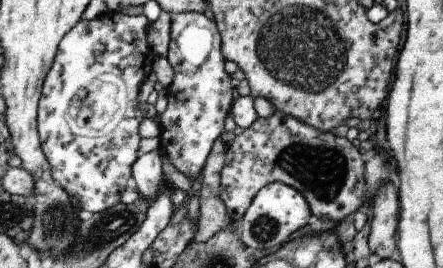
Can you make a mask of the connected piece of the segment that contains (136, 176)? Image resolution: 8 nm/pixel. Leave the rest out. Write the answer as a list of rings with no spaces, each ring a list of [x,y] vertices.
[[[160,149],[141,153],[131,165],[132,186],[144,199],[155,200],[158,184],[163,180]]]

